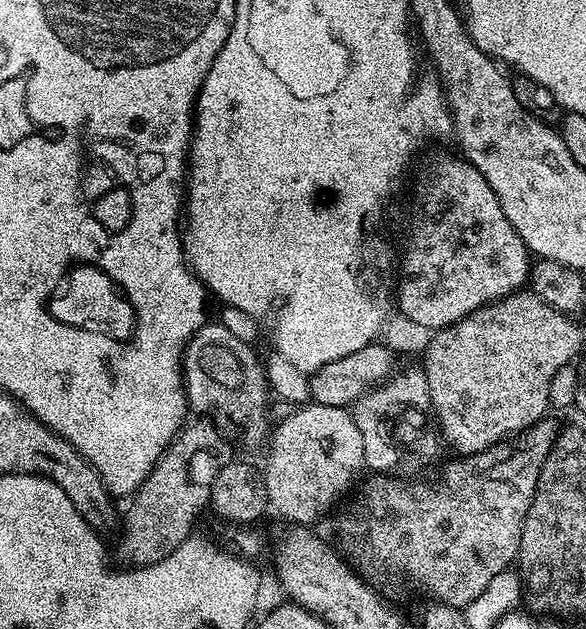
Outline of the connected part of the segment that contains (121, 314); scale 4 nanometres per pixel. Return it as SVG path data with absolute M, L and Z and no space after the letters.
M77 264L52 286L46 302L48 314L58 323L89 331L107 333L115 341L127 341L134 332L134 314L128 298L118 292L118 287L95 265Z

